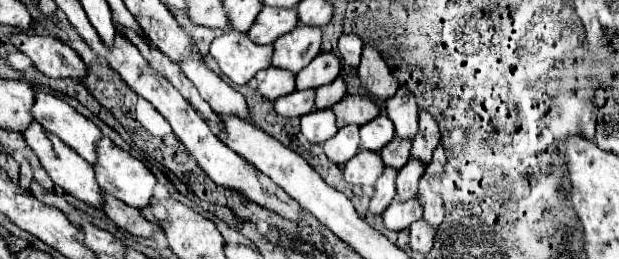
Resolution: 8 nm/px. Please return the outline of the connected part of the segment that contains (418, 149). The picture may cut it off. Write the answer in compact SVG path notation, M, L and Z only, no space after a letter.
M420 111L420 125L414 135L412 155L428 163L432 159L432 151L436 149L438 143L440 143L438 123L434 121L434 117L428 111Z

